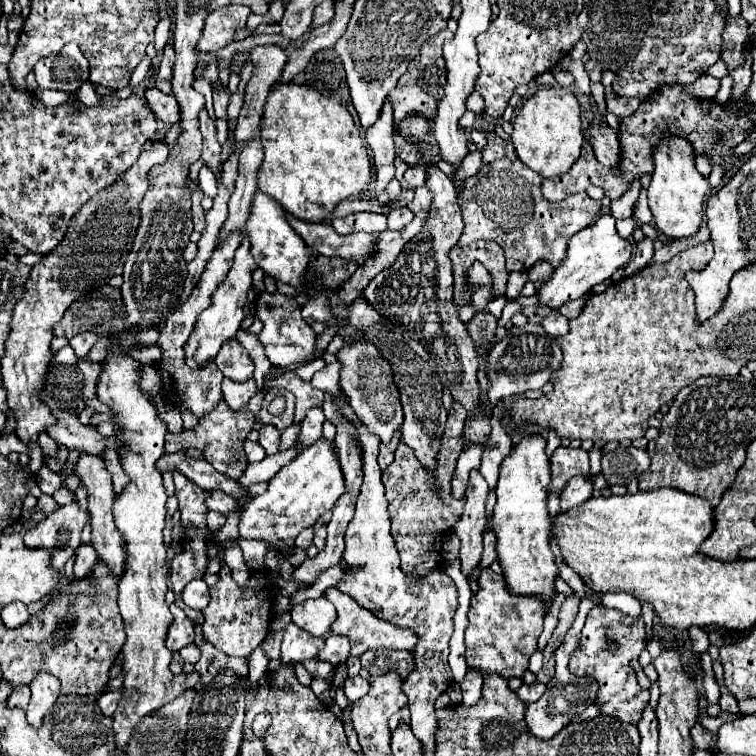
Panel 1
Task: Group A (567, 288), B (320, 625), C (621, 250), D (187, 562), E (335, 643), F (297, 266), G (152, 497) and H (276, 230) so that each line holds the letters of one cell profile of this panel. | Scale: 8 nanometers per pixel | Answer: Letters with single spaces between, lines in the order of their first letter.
A C
B
D
E
F H
G

